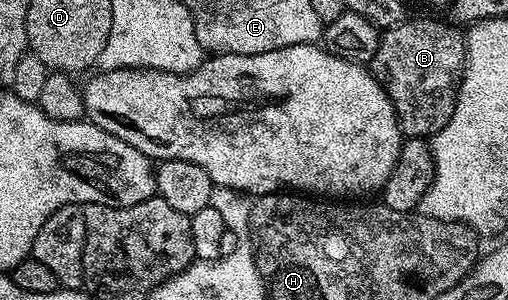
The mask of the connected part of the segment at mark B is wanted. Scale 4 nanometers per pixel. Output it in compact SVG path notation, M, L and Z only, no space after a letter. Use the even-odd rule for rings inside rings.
M405 18L401 24L383 29L380 45L370 62L370 71L382 90L386 90L405 137L431 138L450 122L450 114L454 114L456 91L464 75L465 37L448 24Z

